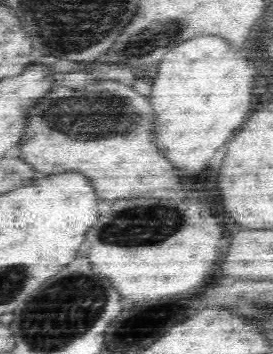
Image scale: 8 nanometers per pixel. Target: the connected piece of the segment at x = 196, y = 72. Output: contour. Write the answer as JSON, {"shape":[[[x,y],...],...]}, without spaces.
{"shape":[[[194,37],[174,47],[158,65],[158,75],[152,79],[152,143],[162,157],[180,171],[202,171],[210,157],[224,145],[230,131],[238,129],[250,111],[250,91],[254,85],[254,63],[246,55],[230,53],[230,47],[218,37]]]}

